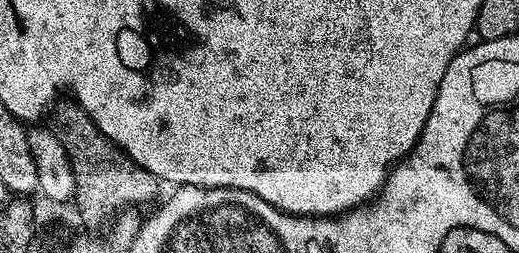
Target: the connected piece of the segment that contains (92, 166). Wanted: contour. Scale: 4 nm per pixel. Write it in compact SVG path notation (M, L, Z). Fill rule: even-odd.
M75 102L57 103L56 137L62 142L62 150L66 150L68 167L74 178L76 195L74 205L80 215L79 223L88 228L100 228L108 219L123 213L131 204L144 204L156 196L158 181L146 170L134 163L125 152L111 144L92 120ZM126 208L126 209L123 209Z

